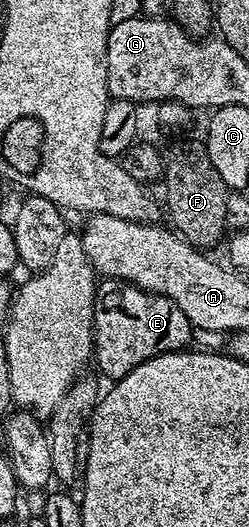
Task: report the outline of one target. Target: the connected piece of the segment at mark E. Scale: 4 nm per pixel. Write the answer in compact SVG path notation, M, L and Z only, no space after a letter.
M104 278L96 287L96 299L92 309L92 349L94 366L115 380L126 376L138 364L166 352L185 349L194 335L192 321L165 294L152 294L122 282L119 278Z

